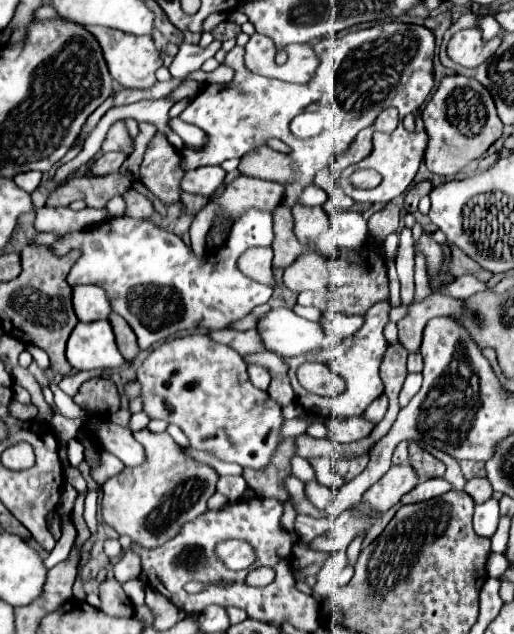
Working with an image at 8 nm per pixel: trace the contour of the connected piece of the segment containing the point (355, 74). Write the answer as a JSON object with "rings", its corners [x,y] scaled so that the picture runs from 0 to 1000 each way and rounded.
{"rings":[[[788,35],[730,38],[660,60],[628,60],[613,69],[613,82],[625,95],[613,123],[605,123],[597,132],[566,132],[481,110],[473,91],[477,76],[457,73],[438,91],[438,101],[457,110],[453,129],[403,132],[348,180],[348,189],[387,199],[407,215],[395,240],[368,233],[352,237],[356,268],[430,259],[446,249],[469,249],[473,243],[516,227],[519,218],[551,221],[566,233],[566,246],[578,262],[593,265],[593,221],[582,221],[562,208],[562,192],[605,164],[628,161],[628,167],[656,167],[663,174],[663,196],[660,208],[648,205],[652,218],[640,211],[625,218],[617,215],[601,230],[617,227],[636,233],[636,240],[640,233],[652,233],[660,243],[667,243],[691,221],[695,208],[714,202],[745,170],[768,167],[784,189],[831,158],[846,136],[846,57],[831,41]]]}

